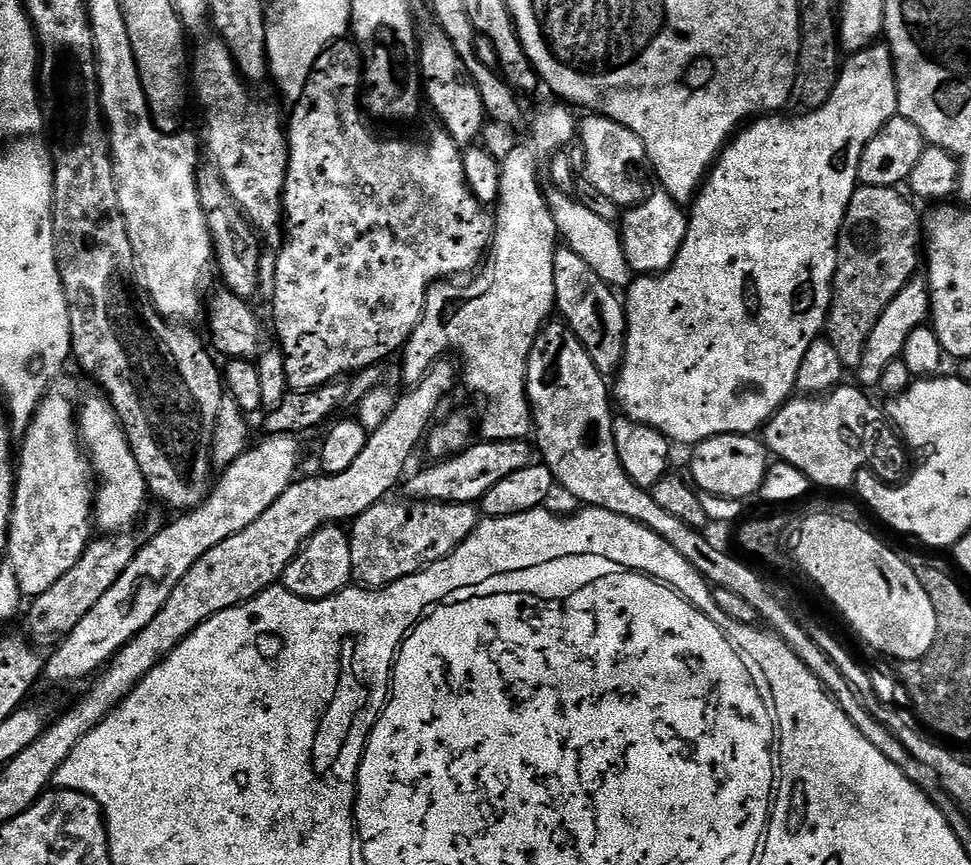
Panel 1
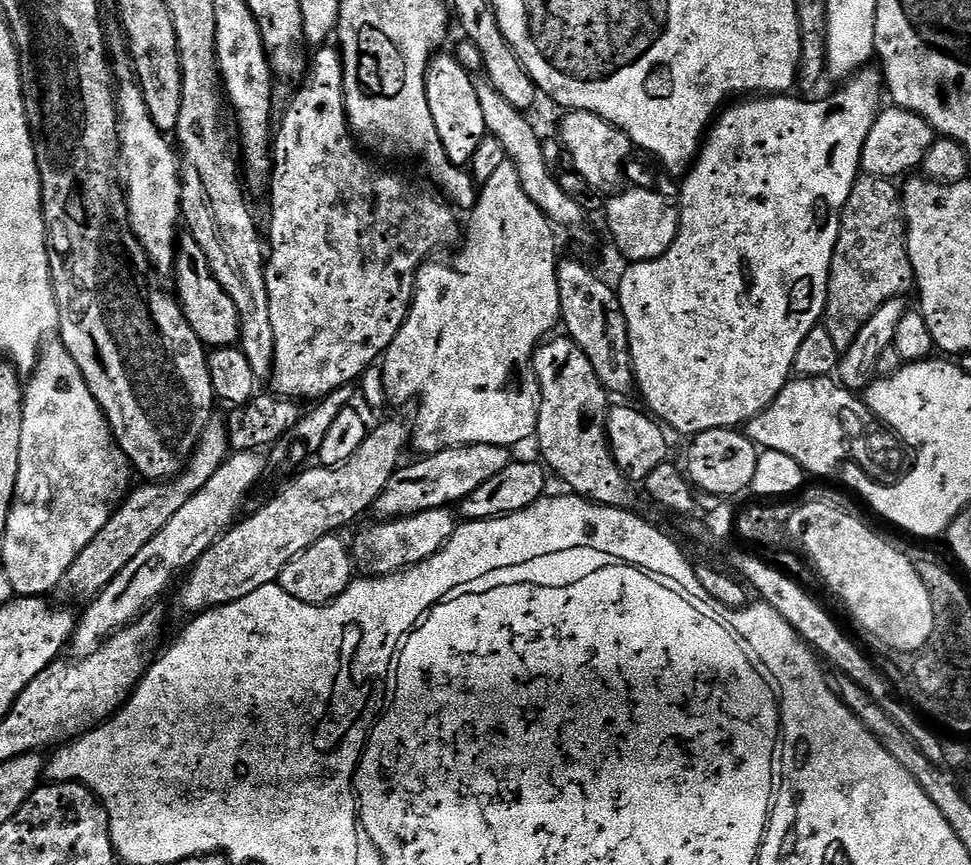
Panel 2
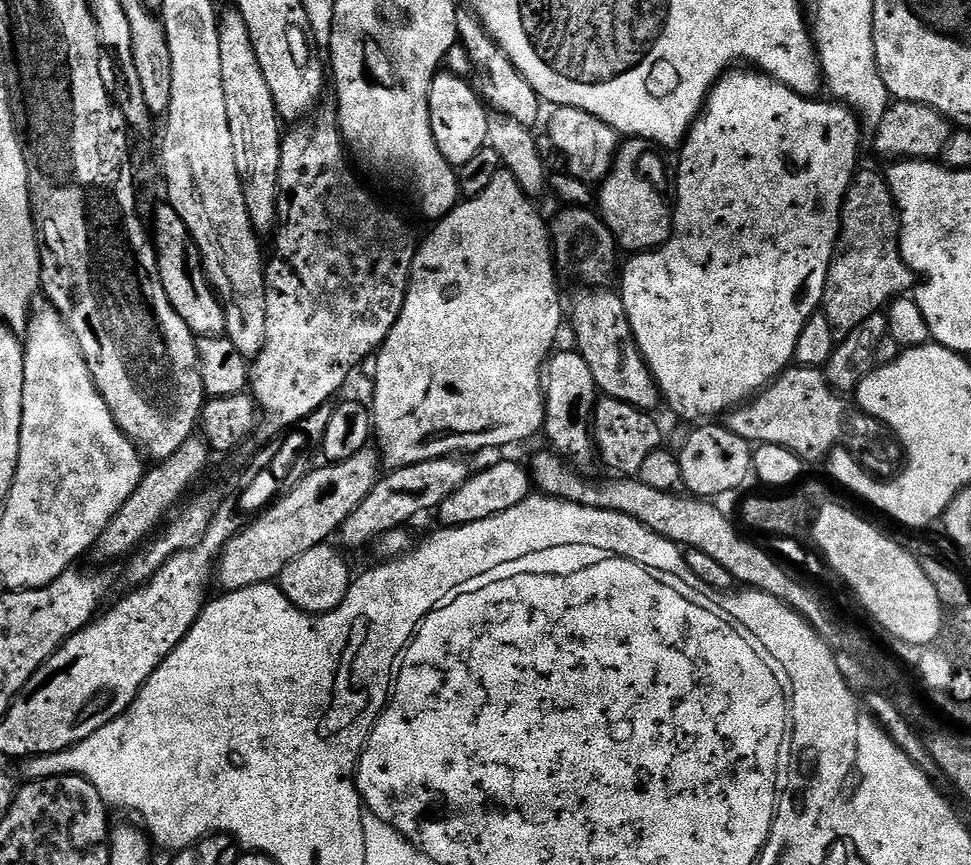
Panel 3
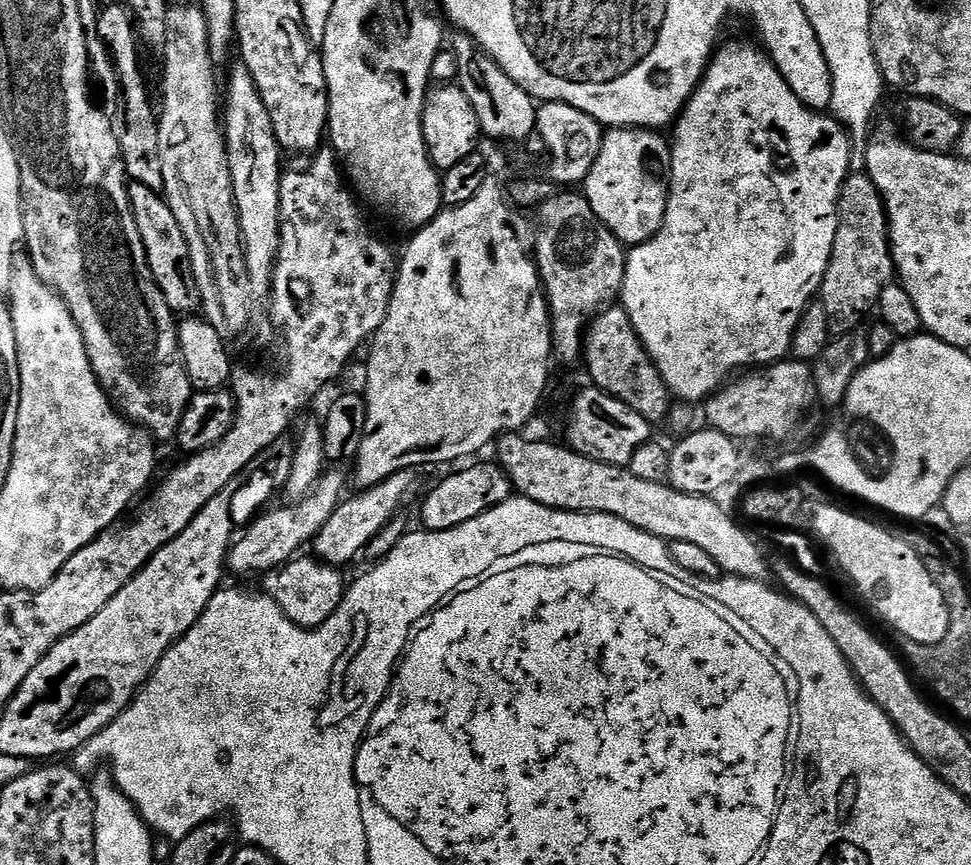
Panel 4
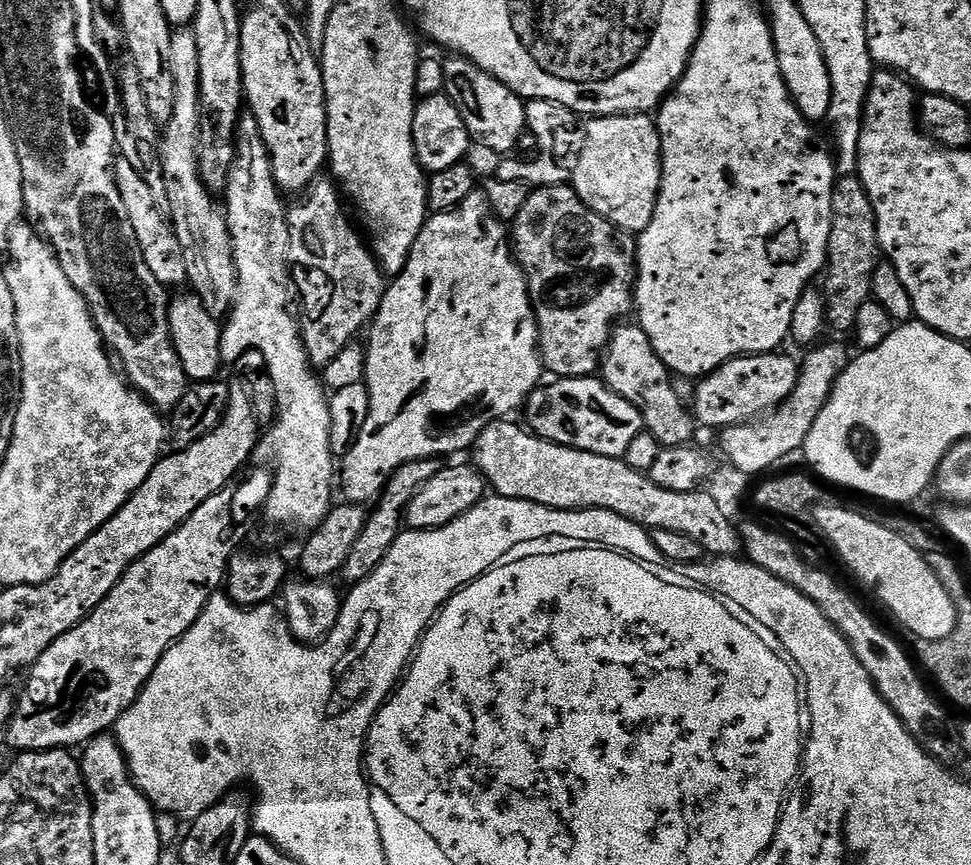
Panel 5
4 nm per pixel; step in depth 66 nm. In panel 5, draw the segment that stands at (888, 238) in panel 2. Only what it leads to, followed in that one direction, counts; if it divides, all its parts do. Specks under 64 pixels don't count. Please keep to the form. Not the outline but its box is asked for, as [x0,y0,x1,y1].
[830,175,881,333]

